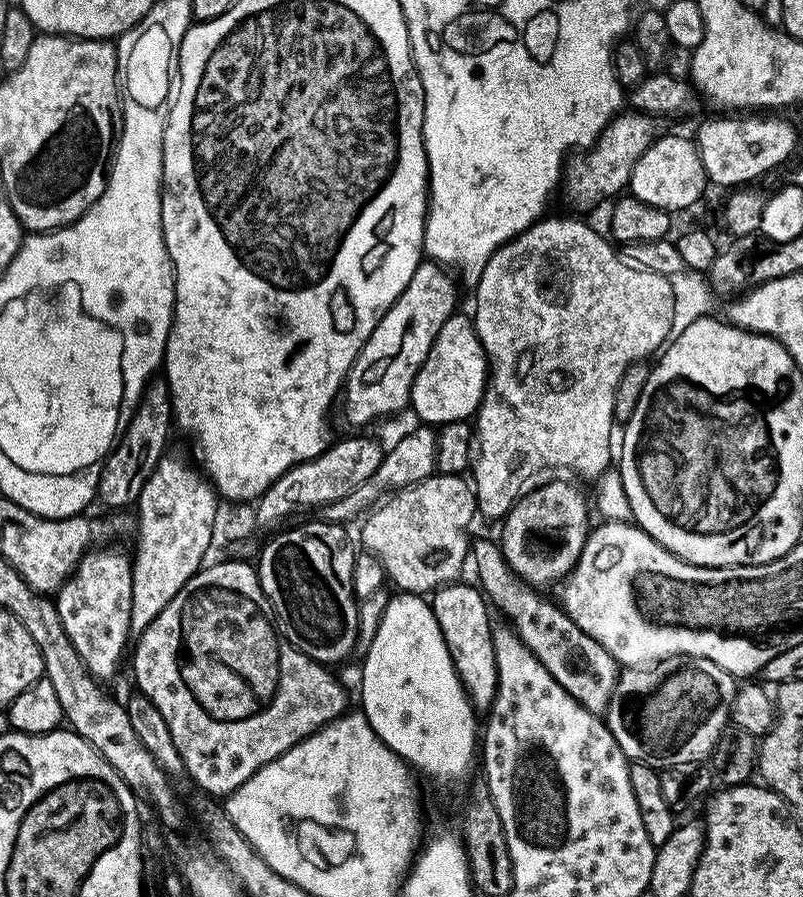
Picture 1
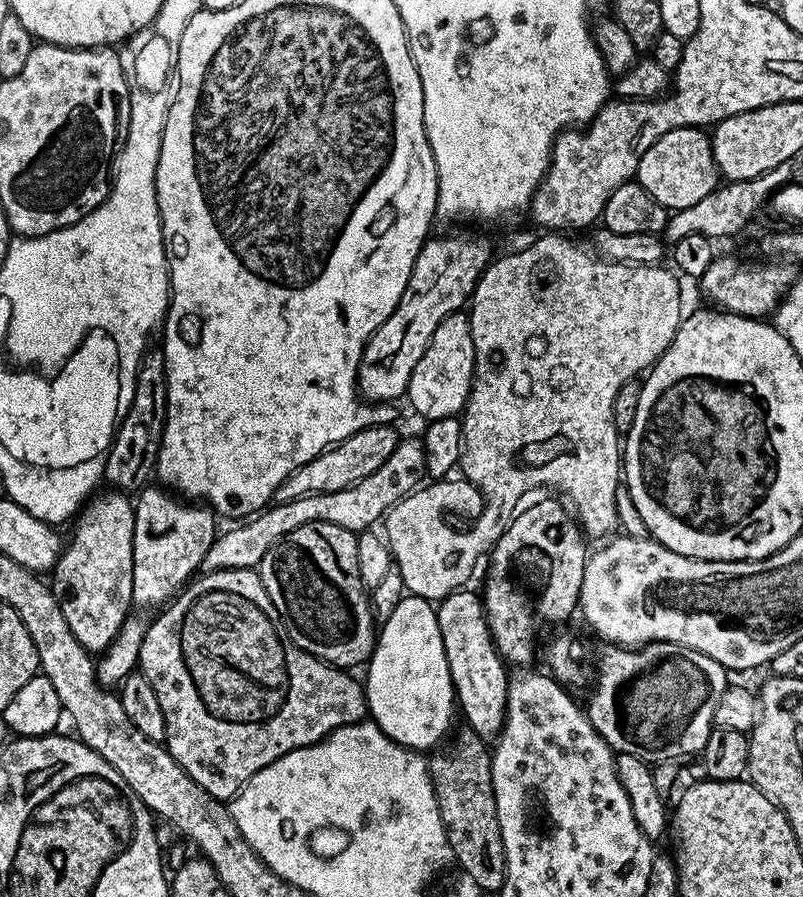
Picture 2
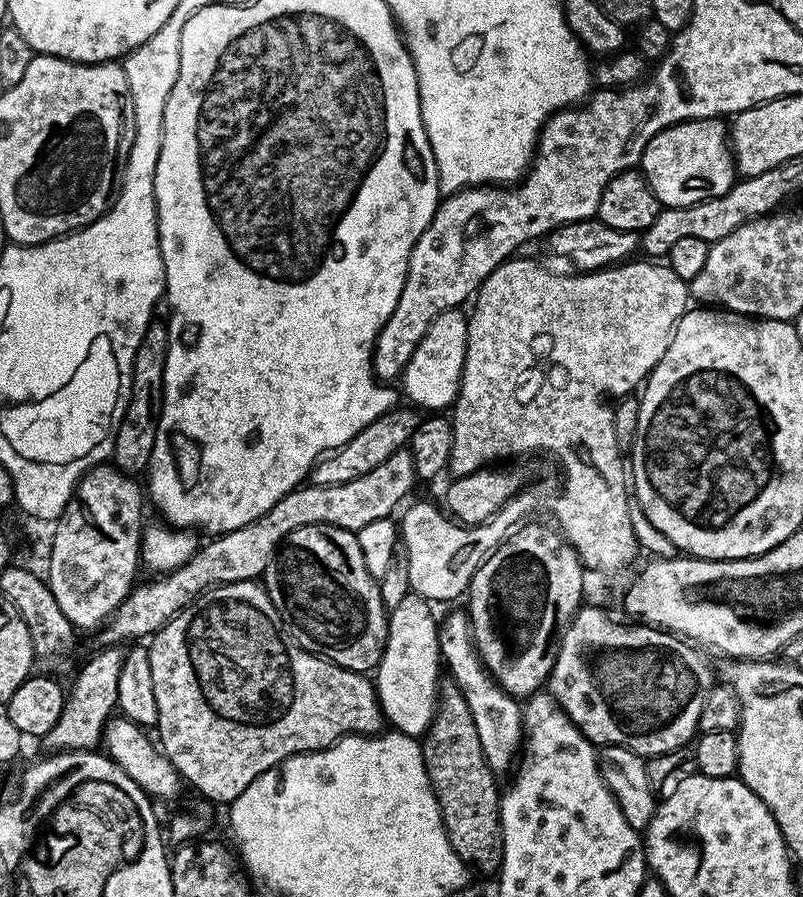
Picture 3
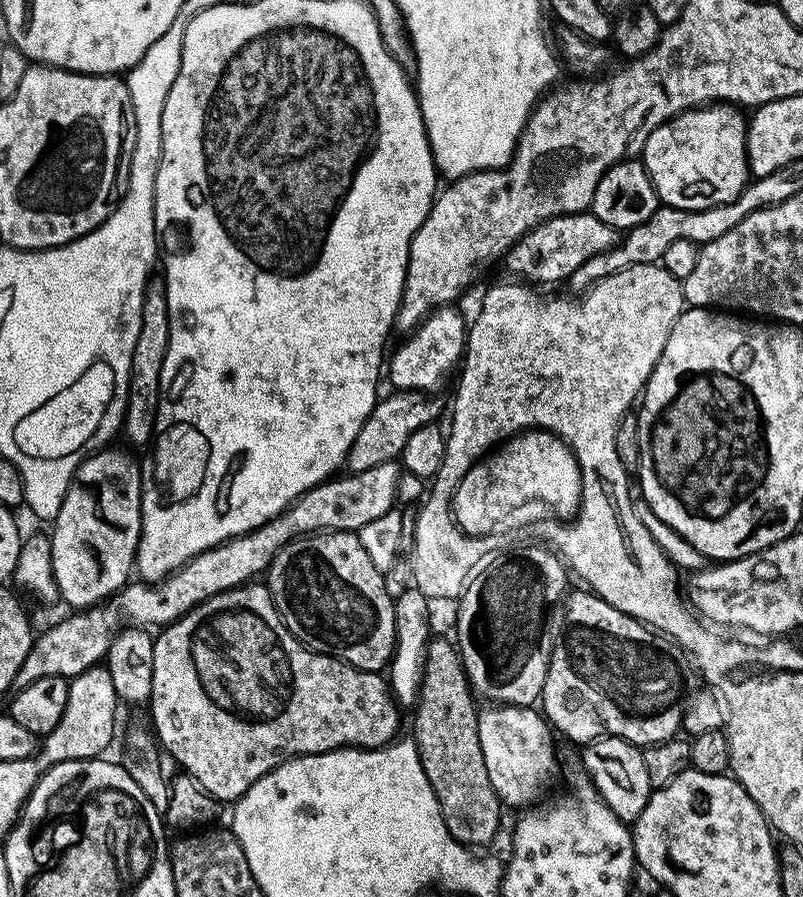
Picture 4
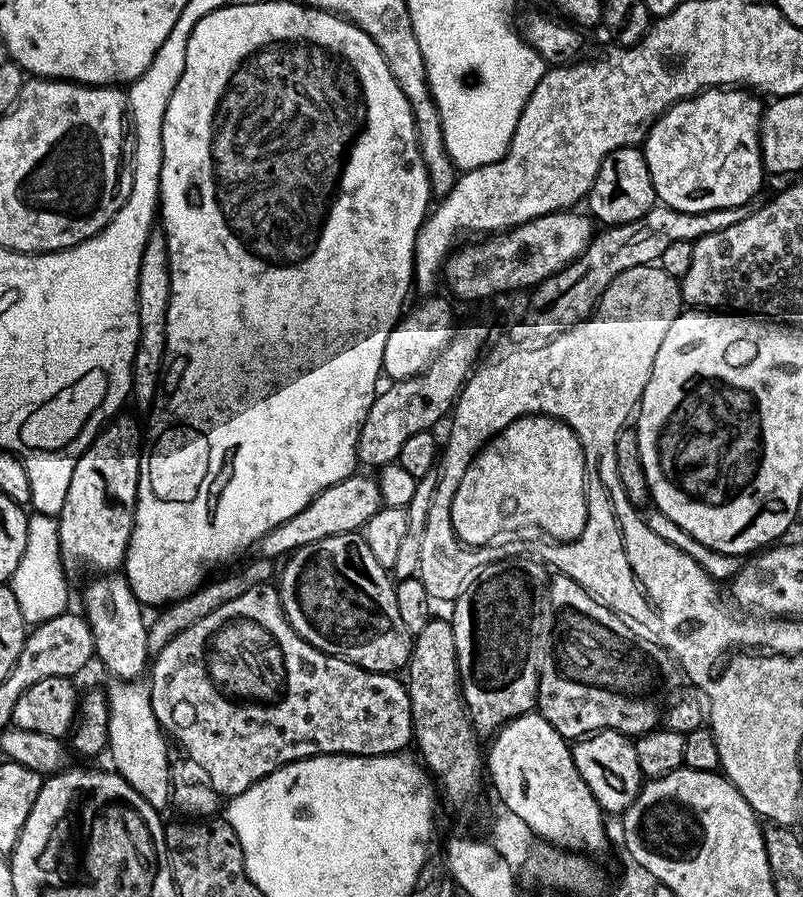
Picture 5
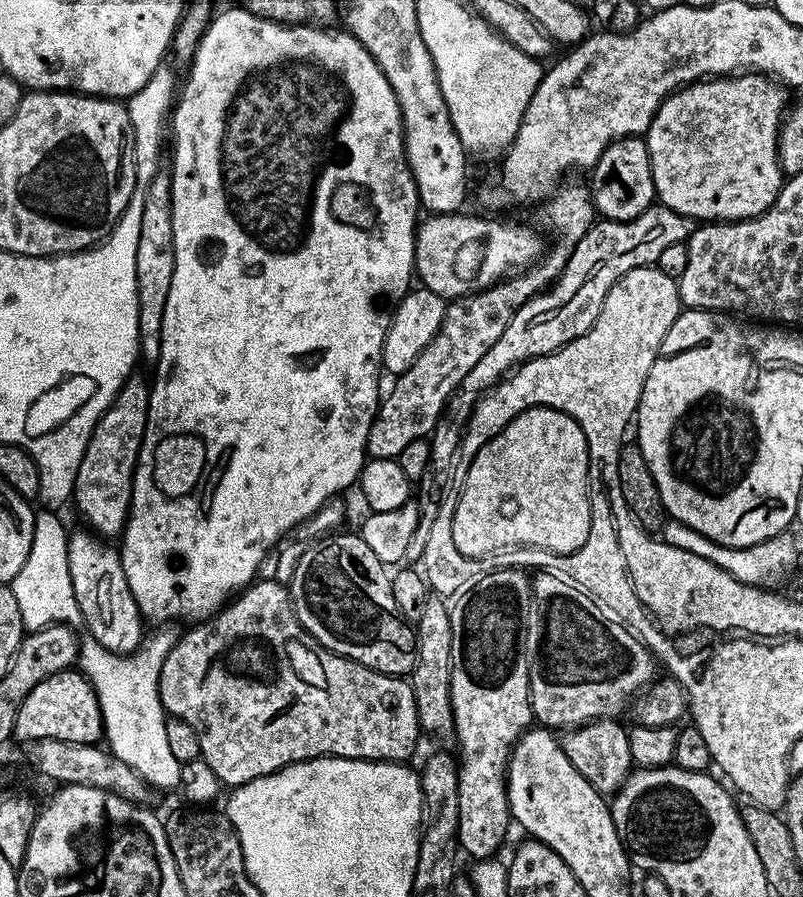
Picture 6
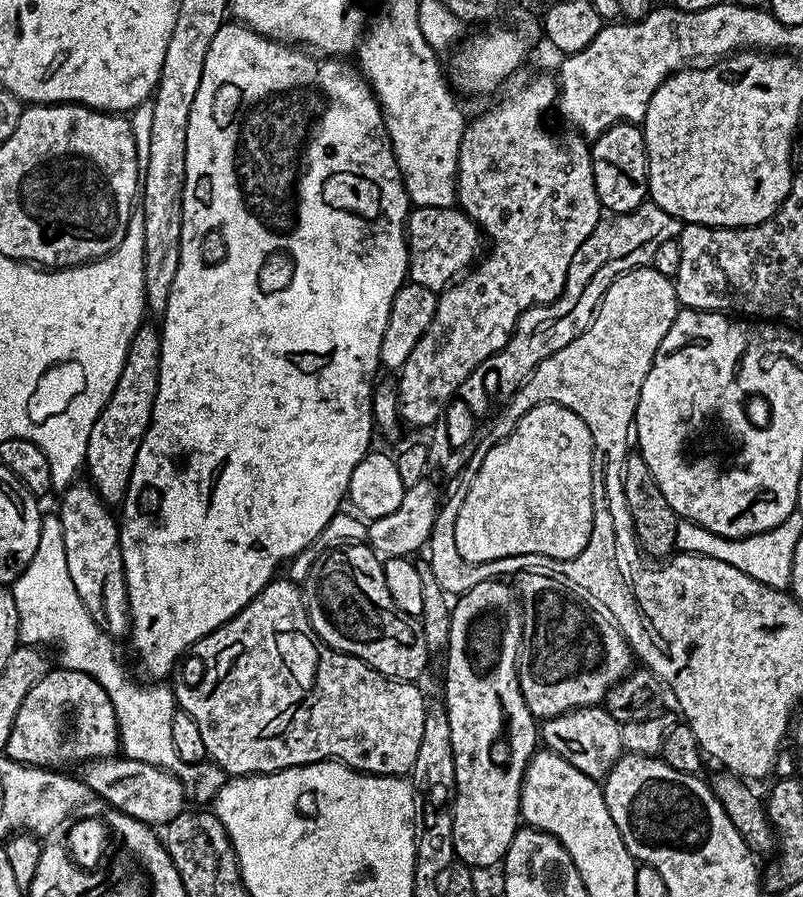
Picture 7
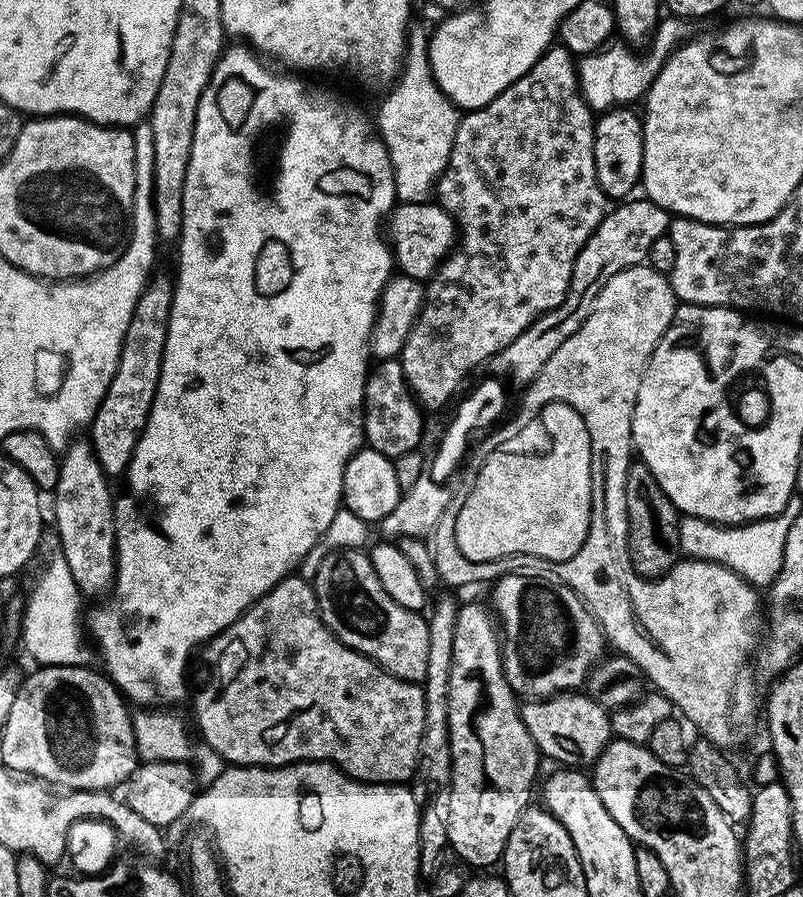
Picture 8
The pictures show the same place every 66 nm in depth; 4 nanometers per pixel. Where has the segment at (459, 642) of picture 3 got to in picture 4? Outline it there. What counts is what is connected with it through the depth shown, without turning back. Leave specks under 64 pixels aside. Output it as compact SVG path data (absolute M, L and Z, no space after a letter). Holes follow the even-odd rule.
M517 704L484 706L479 713L478 742L482 742L482 758L486 758L486 774L490 774L490 786L494 786L494 794L498 794L501 805L507 807L509 804L512 808L523 809L535 803L540 788L551 780L556 770L556 750L552 746L554 732L547 719L535 707L519 708Z

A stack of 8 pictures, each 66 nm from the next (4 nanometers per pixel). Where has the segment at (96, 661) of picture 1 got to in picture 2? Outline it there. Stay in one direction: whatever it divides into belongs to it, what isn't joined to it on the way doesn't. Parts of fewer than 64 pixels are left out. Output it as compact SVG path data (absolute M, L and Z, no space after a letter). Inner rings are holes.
M107 490L99 496L93 495L83 505L82 511L75 517L76 529L72 537L67 537L66 547L56 562L54 577L51 581L52 591L62 606L62 614L66 614L66 622L70 622L70 630L74 630L74 638L82 642L82 646L93 654L99 654L110 646L110 642L118 634L124 619L130 615L132 602L132 575L134 574L134 518L136 509L133 501L119 490Z

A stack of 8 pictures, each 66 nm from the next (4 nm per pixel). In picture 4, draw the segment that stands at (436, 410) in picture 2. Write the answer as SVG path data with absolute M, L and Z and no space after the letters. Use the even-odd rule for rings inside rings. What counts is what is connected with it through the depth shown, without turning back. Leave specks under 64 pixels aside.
M445 306L429 312L423 322L417 326L396 348L396 353L391 353L386 364L386 376L392 379L392 388L407 390L409 392L435 393L436 387L457 371L462 357L466 351L466 320L456 309L456 306Z

